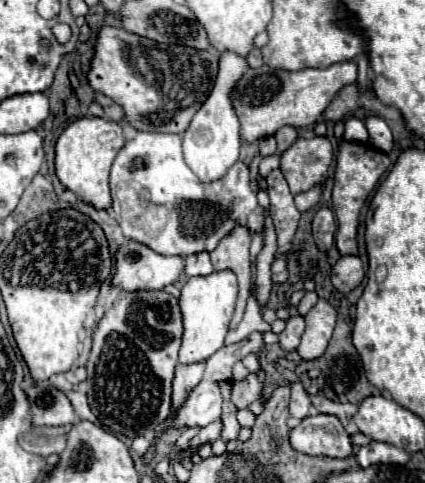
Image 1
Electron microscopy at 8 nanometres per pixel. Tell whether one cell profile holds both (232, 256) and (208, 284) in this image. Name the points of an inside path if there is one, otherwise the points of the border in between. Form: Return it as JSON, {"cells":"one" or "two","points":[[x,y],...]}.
{"cells":"two","points":[[215,270],[231,269],[236,274],[238,280],[237,307],[230,321],[229,330]]}

